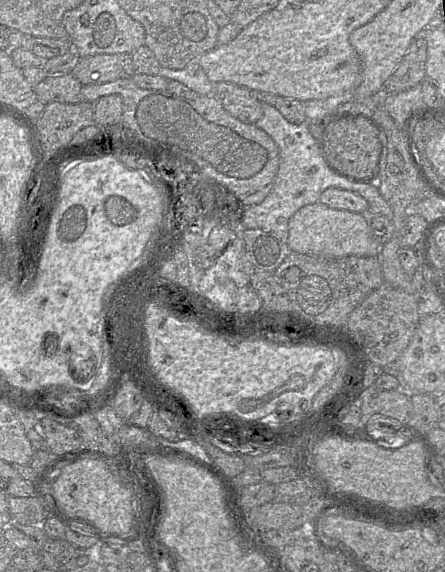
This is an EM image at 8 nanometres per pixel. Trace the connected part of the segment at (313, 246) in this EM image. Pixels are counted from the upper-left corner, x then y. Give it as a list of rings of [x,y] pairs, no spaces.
[[[322,203],[303,206],[288,223],[290,251],[314,257],[378,256],[381,245],[374,239],[367,214],[332,209]]]

